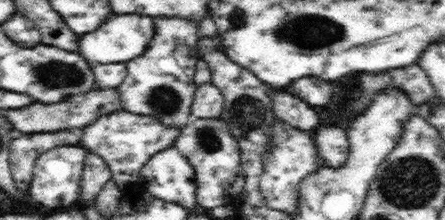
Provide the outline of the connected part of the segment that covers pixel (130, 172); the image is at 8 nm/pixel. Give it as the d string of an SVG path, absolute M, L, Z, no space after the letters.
M123 110L110 113L110 117L100 117L94 125L90 125L90 129L80 129L82 135L80 136L78 145L87 149L88 153L92 152L99 155L108 164L111 171L111 177L118 185L119 189L124 189L129 184L139 182L139 171L141 167L154 155L168 149L173 145L174 140L180 133L180 128L175 125L164 125L154 118L148 116L140 116L132 114Z

